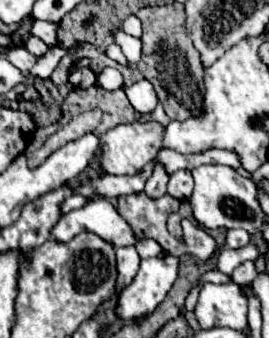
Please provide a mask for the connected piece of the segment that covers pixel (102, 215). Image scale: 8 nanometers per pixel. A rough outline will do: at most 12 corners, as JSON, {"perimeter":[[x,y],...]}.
{"perimeter":[[106,197],[60,217],[52,235],[66,243],[92,231],[114,247],[136,243]]}

